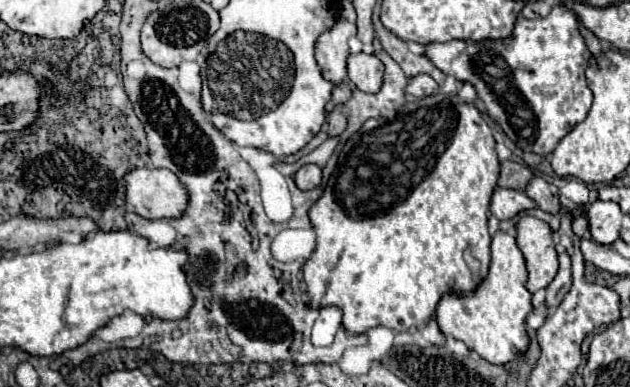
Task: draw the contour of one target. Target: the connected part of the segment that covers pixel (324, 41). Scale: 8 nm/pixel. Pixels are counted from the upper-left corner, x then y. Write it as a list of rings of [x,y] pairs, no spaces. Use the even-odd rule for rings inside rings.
[[[339,18],[333,30],[327,30],[317,40],[317,46],[315,46],[317,64],[323,76],[333,84],[339,84],[347,76],[347,66],[345,66],[347,56],[349,56],[347,42],[355,34],[357,34],[355,24],[347,22],[345,18]]]

